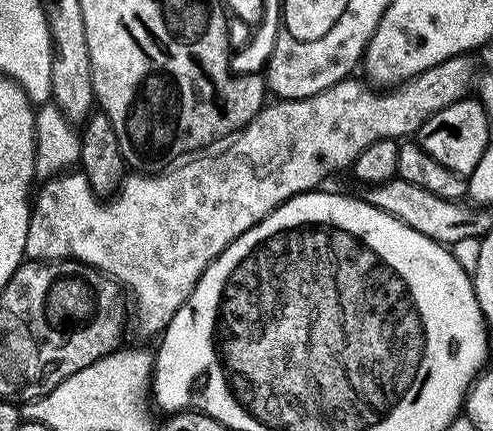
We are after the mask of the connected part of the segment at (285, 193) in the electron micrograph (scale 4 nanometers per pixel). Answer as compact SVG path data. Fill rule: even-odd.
M458 54L456 58L445 60L408 82L400 82L398 86L382 92L352 76L308 98L272 101L272 106L271 103L264 105L257 116L253 116L251 123L230 139L231 146L225 147L220 154L204 162L199 156L191 156L180 161L183 162L180 166L172 165L158 172L128 173L107 201L101 200L91 190L89 180L82 172L57 174L46 179L34 195L29 232L25 236L26 257L31 260L74 259L103 271L129 295L134 321L135 318L139 321L140 336L154 339L162 335L181 304L189 300L205 268L209 268L211 261L230 242L237 240L237 236L249 232L249 228L265 220L265 216L272 214L283 202L322 187L319 185L330 176L331 170L350 167L357 156L369 148L369 144L386 138L410 139L418 135L429 116L468 97L470 90L467 89L470 86L472 89L477 78L473 59L471 54Z

